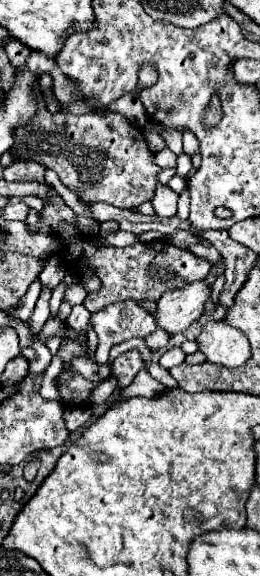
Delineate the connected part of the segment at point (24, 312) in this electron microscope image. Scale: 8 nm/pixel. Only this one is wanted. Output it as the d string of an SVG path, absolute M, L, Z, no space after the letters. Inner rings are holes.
M35 278L33 284L29 286L27 294L25 294L25 296L19 300L19 304L17 304L17 318L19 318L19 320L29 320L29 318L31 318L39 294L41 294L41 280Z

